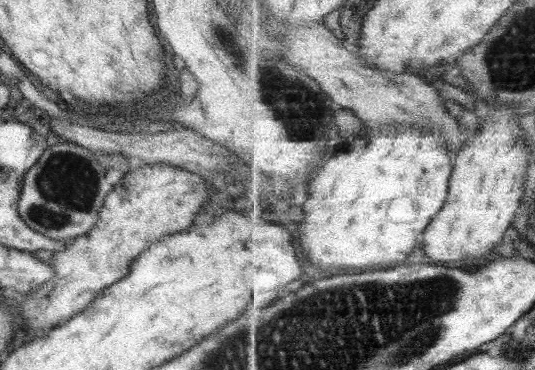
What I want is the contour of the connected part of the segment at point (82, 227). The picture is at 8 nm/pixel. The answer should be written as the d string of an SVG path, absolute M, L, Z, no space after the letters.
M60 140L56 144L47 146L38 158L36 164L26 172L19 201L17 202L20 219L32 230L48 236L50 239L71 240L74 237L86 234L98 222L98 211L104 204L106 195L113 189L108 183L107 170L96 158L97 153L84 150L76 143Z

